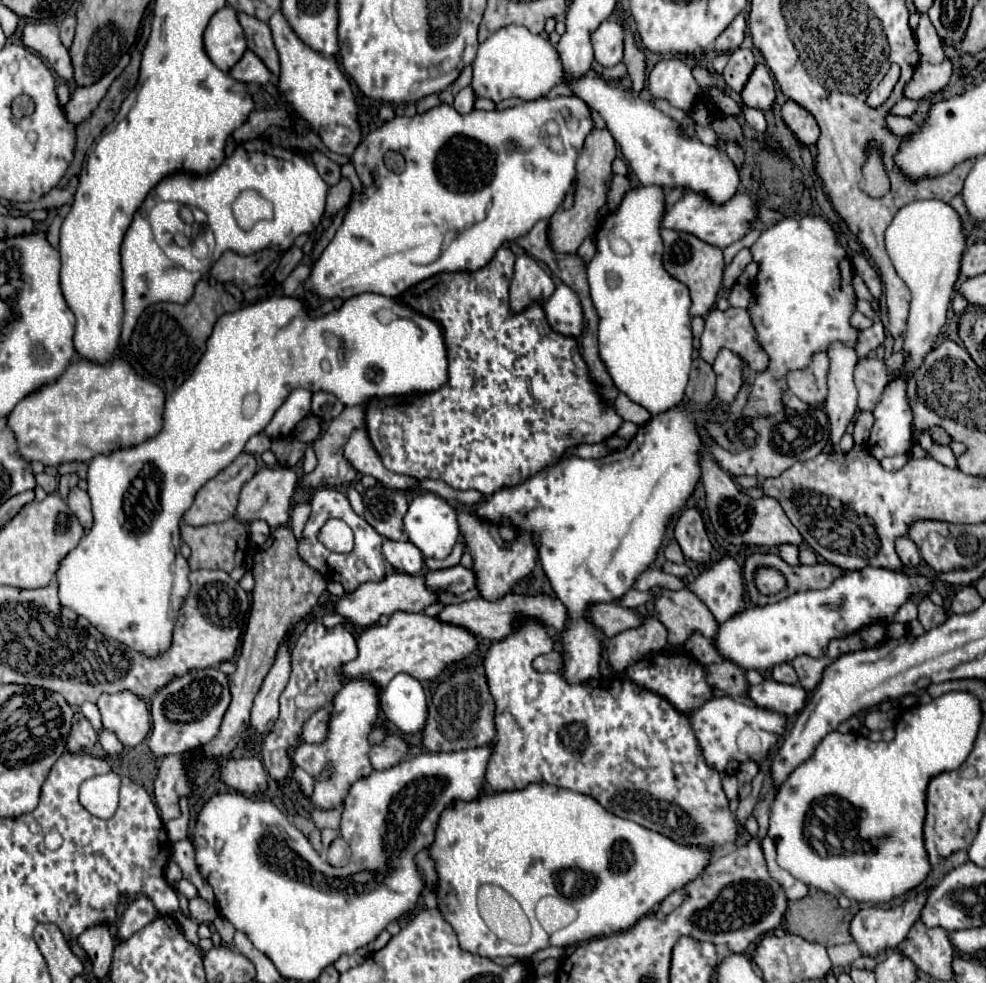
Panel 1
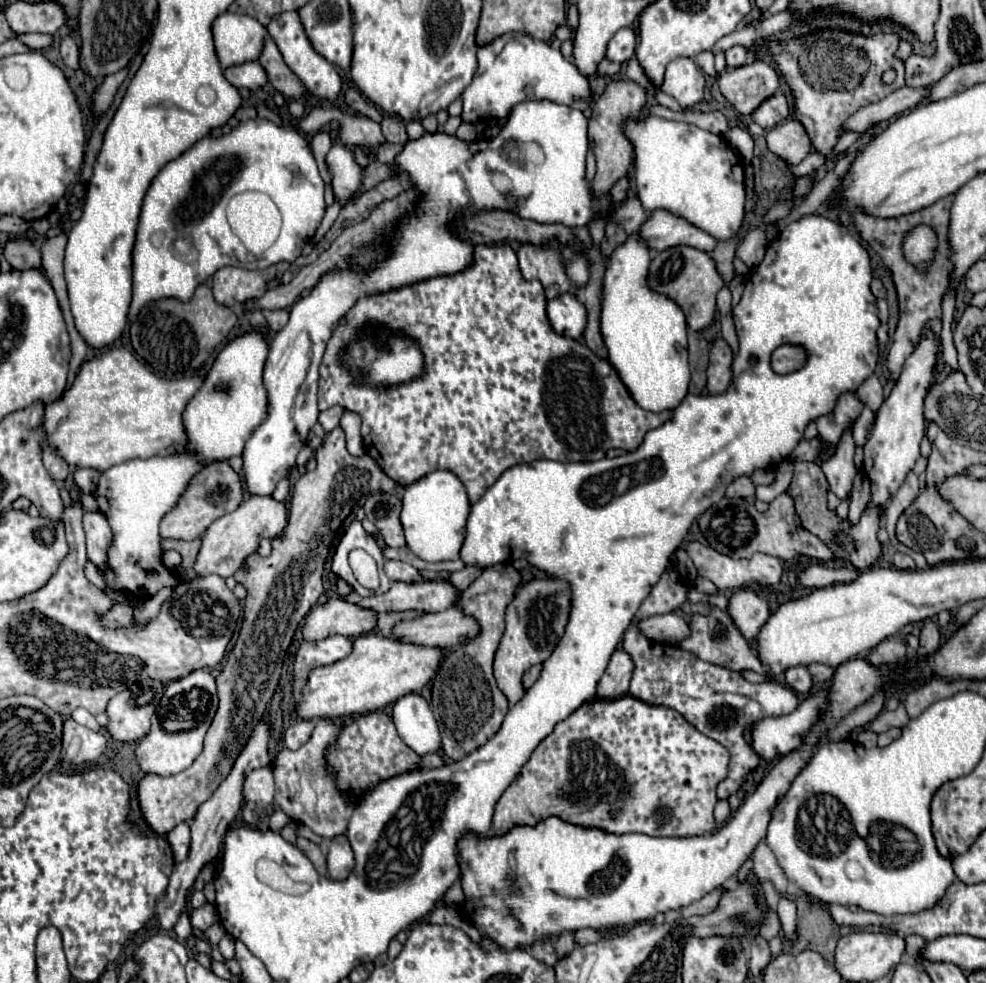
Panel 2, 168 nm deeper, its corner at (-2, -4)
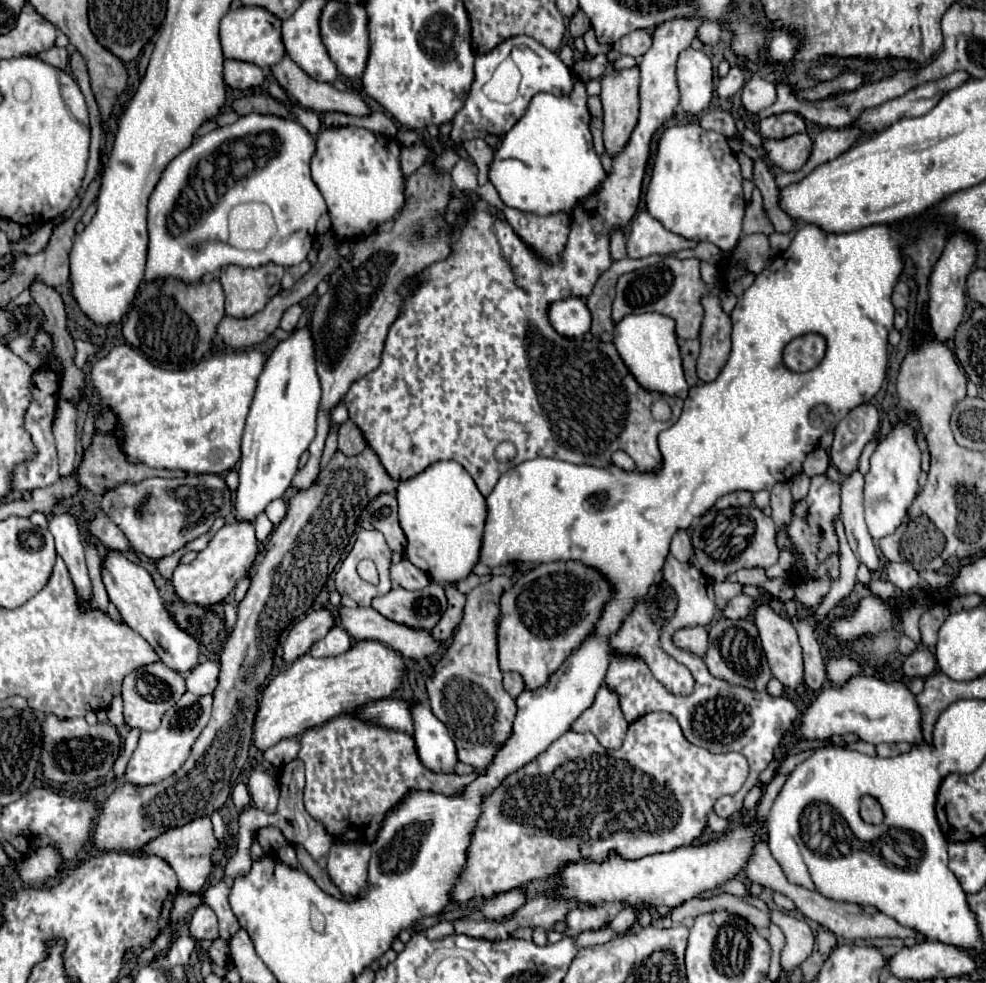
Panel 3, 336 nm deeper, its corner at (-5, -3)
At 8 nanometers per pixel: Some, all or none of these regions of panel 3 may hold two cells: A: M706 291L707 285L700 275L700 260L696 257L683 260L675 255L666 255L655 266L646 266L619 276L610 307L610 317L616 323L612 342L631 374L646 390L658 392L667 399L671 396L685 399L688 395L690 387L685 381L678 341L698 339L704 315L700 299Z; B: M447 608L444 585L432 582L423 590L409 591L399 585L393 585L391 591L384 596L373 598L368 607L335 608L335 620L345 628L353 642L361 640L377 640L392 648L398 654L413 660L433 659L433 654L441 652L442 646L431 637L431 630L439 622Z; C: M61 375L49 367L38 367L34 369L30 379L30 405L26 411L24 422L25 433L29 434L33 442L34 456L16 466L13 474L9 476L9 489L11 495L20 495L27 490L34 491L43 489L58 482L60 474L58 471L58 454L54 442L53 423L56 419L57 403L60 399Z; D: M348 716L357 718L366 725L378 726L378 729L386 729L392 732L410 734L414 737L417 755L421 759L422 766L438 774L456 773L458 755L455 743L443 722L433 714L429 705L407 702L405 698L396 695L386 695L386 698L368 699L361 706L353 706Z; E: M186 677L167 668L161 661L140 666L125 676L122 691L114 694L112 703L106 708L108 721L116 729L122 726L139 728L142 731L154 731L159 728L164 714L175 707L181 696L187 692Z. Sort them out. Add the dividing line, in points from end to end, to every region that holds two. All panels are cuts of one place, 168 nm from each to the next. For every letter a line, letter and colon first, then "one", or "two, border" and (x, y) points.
A: two, border (616, 323), (630, 314), (660, 313), (672, 319), (674, 333), (678, 340)
B: two, border (369, 605), (383, 616), (407, 628), (429, 631)
C: one
D: two, border (415, 703), (411, 710), (414, 723), (413, 735)
E: two, border (122, 691), (122, 715), (126, 724)

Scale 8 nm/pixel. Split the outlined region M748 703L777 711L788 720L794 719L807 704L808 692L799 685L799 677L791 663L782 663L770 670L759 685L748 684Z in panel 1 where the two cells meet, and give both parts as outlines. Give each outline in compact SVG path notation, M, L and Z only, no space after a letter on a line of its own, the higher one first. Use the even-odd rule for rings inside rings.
M782 663L770 670L770 676L778 681L778 683L786 683L790 685L799 684L799 677L791 663Z
M770 674L759 685L748 684L748 703L762 709L777 711L788 720L794 719L807 704L808 692L801 685L778 683Z

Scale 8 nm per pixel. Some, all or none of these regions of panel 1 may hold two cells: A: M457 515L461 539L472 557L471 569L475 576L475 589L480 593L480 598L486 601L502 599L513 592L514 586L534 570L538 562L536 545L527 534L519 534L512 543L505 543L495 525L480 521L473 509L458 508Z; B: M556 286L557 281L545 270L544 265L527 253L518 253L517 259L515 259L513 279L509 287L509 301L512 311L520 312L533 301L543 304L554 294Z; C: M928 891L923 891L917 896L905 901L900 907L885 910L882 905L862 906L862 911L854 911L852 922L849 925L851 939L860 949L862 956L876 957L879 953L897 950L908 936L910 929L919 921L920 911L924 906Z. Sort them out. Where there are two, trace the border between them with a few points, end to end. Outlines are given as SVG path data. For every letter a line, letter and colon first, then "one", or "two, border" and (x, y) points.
A: one
B: one
C: one

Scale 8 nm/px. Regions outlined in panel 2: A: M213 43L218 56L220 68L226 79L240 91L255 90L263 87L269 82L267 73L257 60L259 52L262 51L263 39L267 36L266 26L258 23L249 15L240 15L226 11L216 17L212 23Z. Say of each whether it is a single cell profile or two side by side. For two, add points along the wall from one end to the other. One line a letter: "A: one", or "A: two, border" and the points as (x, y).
A: two, border (256, 60), (250, 59), (233, 64), (223, 70)

